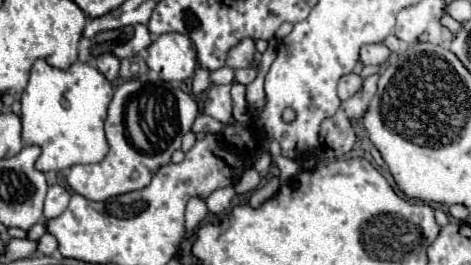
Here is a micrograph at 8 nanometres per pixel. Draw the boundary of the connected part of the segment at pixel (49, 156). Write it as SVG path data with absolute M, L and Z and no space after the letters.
M37 60L31 68L29 84L21 94L23 142L35 144L43 150L35 168L41 172L59 172L75 164L101 162L109 152L103 124L111 96L111 84L91 64L75 62L63 72L49 66L45 60Z

